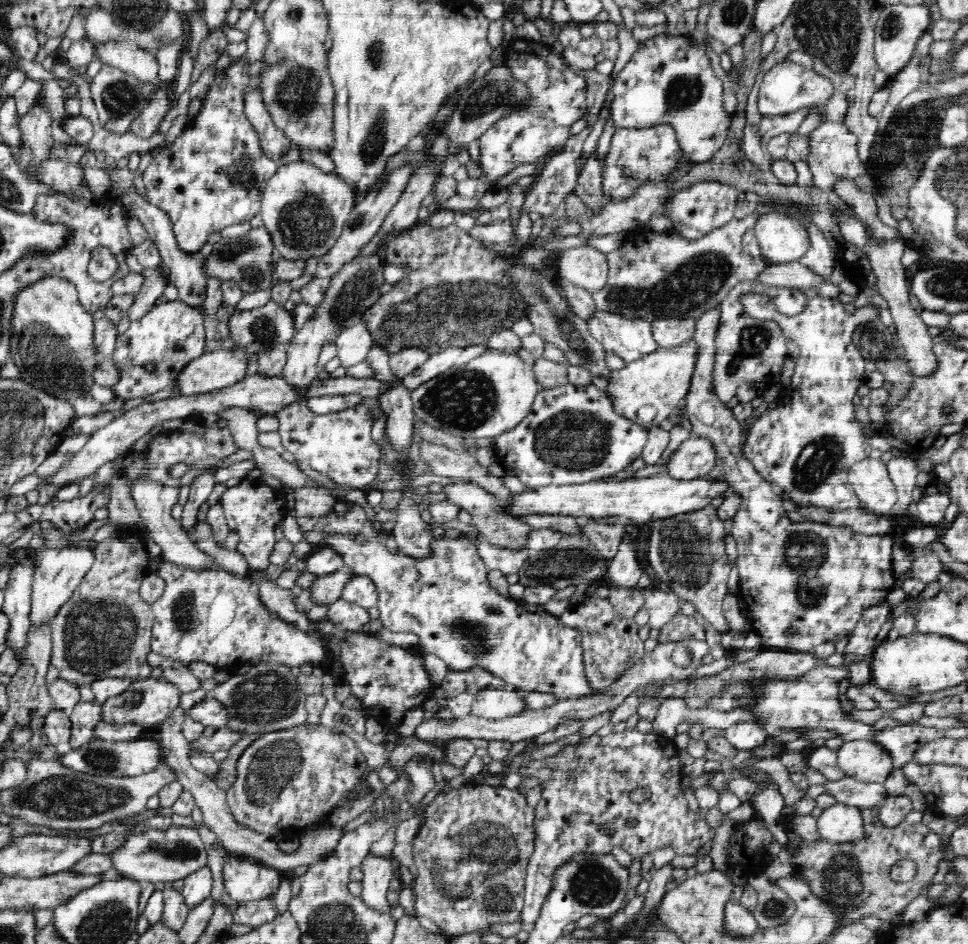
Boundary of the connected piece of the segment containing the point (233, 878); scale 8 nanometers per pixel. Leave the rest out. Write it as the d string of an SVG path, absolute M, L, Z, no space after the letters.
M233 855L225 861L223 880L232 900L245 903L248 900L264 900L278 892L283 873L274 867L255 860Z

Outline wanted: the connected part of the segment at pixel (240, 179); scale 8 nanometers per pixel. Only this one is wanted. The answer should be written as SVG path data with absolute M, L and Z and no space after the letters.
M240 58L220 72L209 88L209 99L202 103L198 115L190 119L189 127L170 144L158 152L143 172L147 200L168 213L174 224L174 236L182 252L189 256L200 253L212 232L220 232L232 224L248 222L261 212L263 186L277 171L277 163L265 156L261 140L254 125L244 113L244 96L248 88L261 88L260 76L248 73L249 62Z

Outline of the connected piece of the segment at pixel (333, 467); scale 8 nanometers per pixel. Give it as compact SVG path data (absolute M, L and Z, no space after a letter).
M306 401L294 402L274 414L279 420L281 449L288 450L299 463L308 464L330 480L355 489L372 482L380 470L380 446L370 435L375 422L373 415L363 404L331 414L314 415Z

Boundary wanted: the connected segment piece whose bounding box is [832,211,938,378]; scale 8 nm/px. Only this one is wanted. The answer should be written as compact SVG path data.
M832 211L832 216L834 216L834 220L839 226L844 241L854 244L854 246L861 248L866 253L866 259L869 261L871 270L874 271L876 279L878 279L878 291L888 303L888 307L890 307L893 322L897 327L898 341L904 347L911 374L926 378L928 374L932 374L938 368L938 359L936 359L936 353L932 351L933 338L928 334L929 327L922 321L921 316L914 311L912 304L909 302L911 287L908 286L907 272L901 264L904 248L907 245L906 241L901 237L887 244L880 244L878 241L874 242L874 239L866 234L866 226L860 219L842 213L842 211Z

